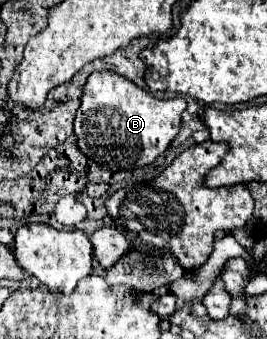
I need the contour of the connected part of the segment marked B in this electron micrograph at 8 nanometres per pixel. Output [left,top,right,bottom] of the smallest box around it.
[75,71,185,171]

